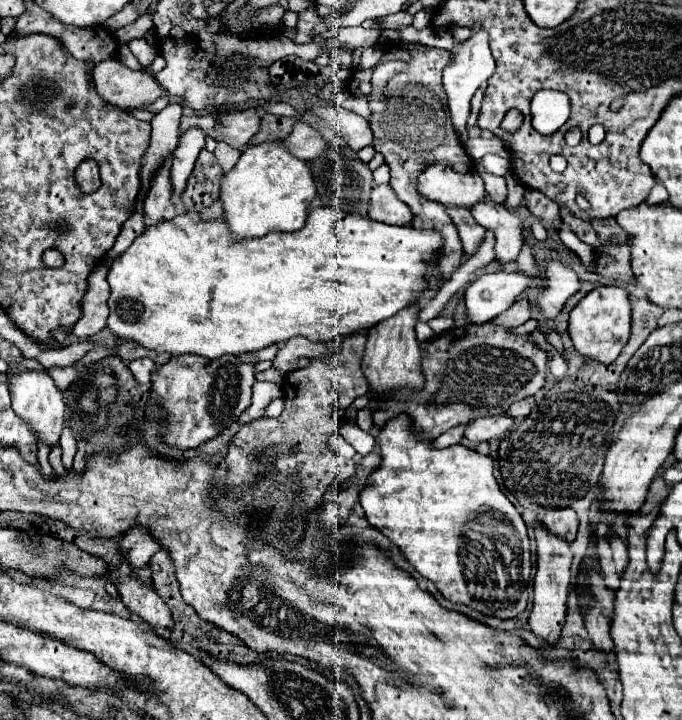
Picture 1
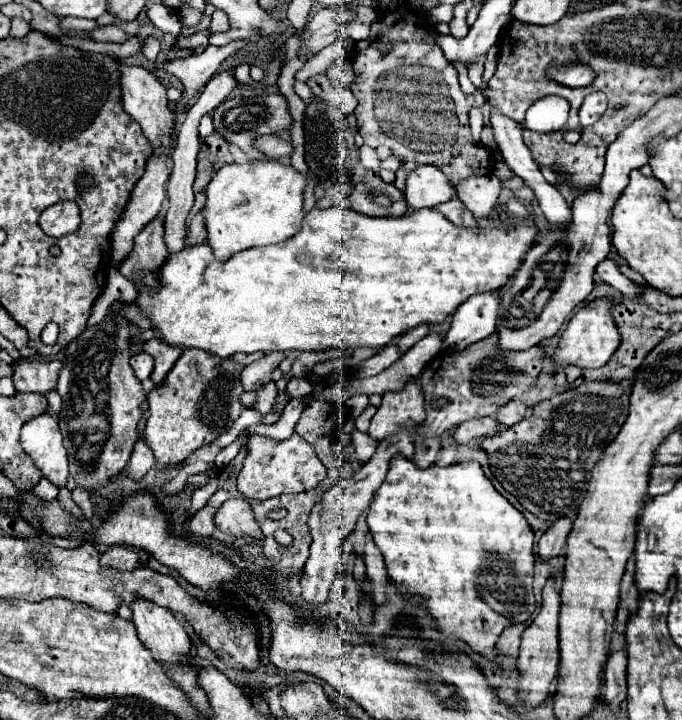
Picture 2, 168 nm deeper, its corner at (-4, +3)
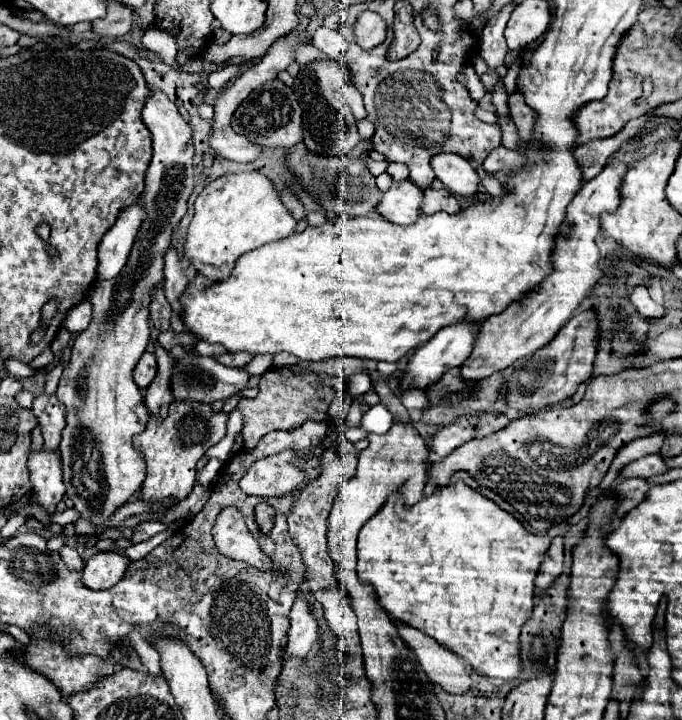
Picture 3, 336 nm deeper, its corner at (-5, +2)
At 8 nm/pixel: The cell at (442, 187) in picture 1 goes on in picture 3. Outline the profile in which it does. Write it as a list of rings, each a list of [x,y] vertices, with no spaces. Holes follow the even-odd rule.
[[[395,181],[389,191],[383,193],[383,201],[379,203],[379,215],[397,225],[411,225],[421,215],[423,205],[423,189],[413,181]]]

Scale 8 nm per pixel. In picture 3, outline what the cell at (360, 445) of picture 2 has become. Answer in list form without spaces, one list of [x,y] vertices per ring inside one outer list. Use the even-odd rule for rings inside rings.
[[[331,447],[331,449],[323,451],[321,467],[323,467],[321,475],[301,491],[299,501],[295,503],[293,511],[287,517],[289,535],[295,541],[295,545],[301,549],[303,561],[307,565],[307,583],[309,583],[311,591],[325,591],[325,589],[331,589],[331,587],[337,585],[335,563],[333,563],[333,559],[329,557],[329,551],[327,551],[327,517],[333,509],[333,503],[337,501],[339,485],[349,481],[355,475],[357,457],[349,455],[349,453],[339,453]]]

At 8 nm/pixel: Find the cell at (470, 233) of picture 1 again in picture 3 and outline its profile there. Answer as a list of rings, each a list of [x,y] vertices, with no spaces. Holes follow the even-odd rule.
[[[431,185],[425,189],[425,199],[423,199],[423,213],[431,215],[431,213],[451,213],[457,215],[461,213],[461,205],[455,199],[453,193],[449,193],[447,189],[443,189],[441,185]]]

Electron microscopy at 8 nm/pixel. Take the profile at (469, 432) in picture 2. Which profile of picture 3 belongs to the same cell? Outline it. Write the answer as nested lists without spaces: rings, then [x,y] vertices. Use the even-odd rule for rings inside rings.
[[[461,417],[461,421],[455,421],[455,423],[439,429],[433,435],[433,441],[431,441],[429,449],[433,453],[437,453],[439,457],[447,457],[457,447],[461,447],[463,443],[471,441],[473,435],[475,435],[475,427],[465,417]]]

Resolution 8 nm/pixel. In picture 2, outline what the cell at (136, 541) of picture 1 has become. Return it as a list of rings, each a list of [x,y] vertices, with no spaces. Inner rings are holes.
[[[110,546],[104,554],[100,554],[100,562],[106,568],[114,568],[114,570],[134,570],[140,564],[140,558],[136,552],[132,552],[126,546]]]

